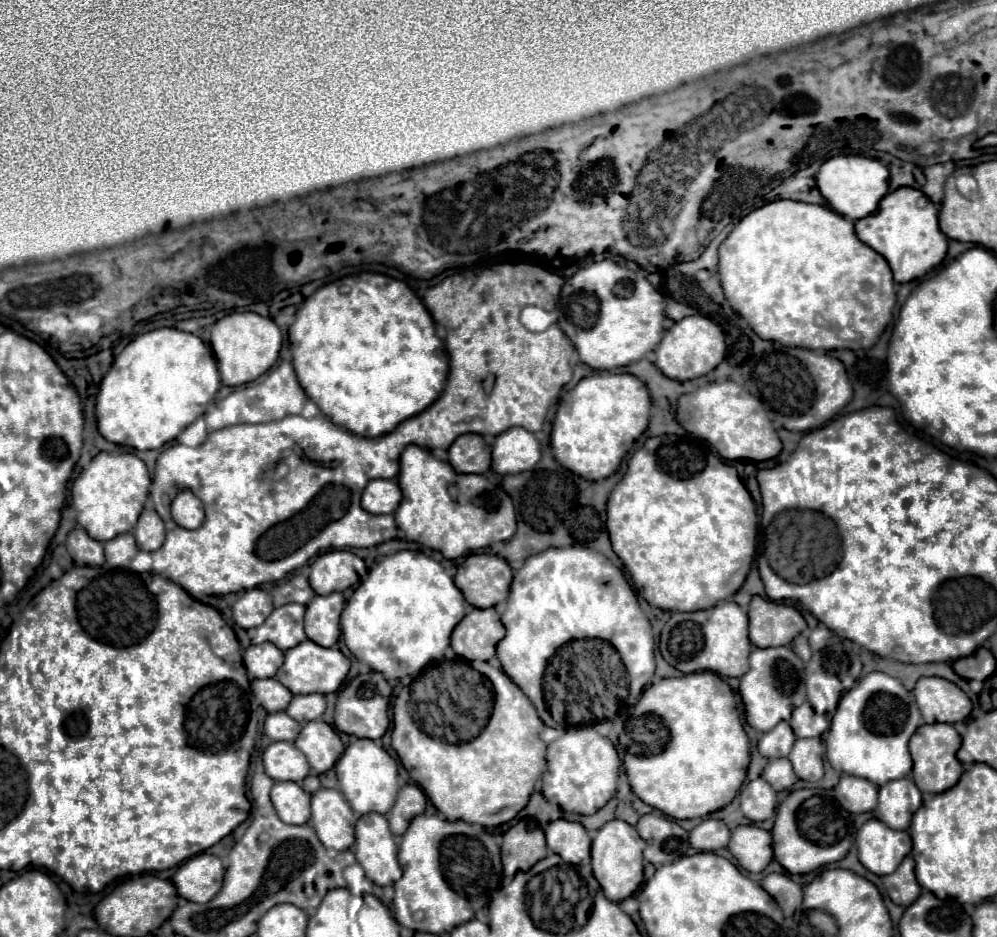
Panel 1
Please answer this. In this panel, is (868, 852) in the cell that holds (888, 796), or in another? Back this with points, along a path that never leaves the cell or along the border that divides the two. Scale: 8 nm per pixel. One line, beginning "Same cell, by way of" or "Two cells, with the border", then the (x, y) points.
Two cells, with the border (874, 817), (877, 820), (881, 820), (881, 822), (884, 822), (889, 828), (894, 828), (895, 830), (908, 831)

